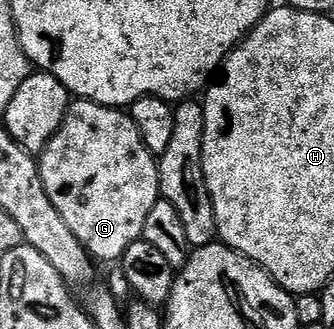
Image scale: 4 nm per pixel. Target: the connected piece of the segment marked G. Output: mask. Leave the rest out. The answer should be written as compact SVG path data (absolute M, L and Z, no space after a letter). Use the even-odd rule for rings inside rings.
M89 99L69 102L58 133L38 157L38 166L46 197L96 261L115 264L134 241L143 239L146 217L162 198L157 156L146 149L131 114Z

